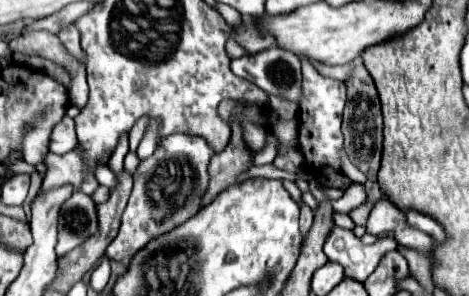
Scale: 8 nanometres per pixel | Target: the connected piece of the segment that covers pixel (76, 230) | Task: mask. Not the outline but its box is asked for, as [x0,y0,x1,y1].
[56,190,98,258]

